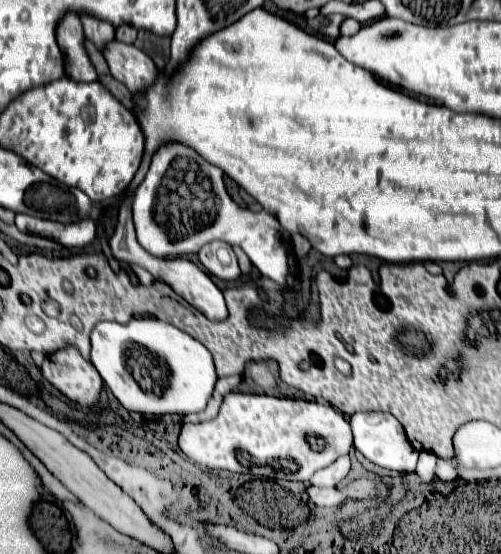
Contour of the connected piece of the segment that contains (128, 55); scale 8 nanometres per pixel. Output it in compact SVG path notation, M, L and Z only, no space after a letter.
M113 40L101 52L109 64L111 76L123 82L133 94L145 90L157 76L153 60L133 44Z

